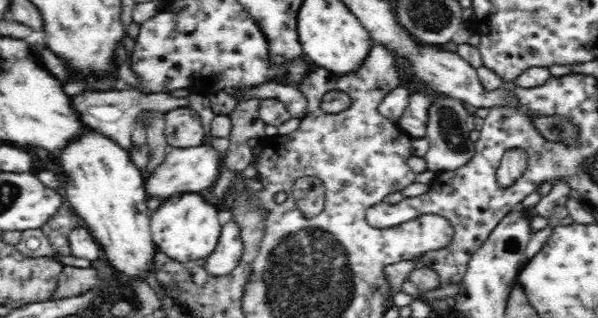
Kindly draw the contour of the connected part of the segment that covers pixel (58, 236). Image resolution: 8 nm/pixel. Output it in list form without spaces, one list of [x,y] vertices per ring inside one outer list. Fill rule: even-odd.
[[[62,203],[42,230],[48,236],[55,252],[67,255],[71,252],[70,234],[72,230],[80,227],[80,224],[82,224],[82,217],[74,210],[74,207]]]

